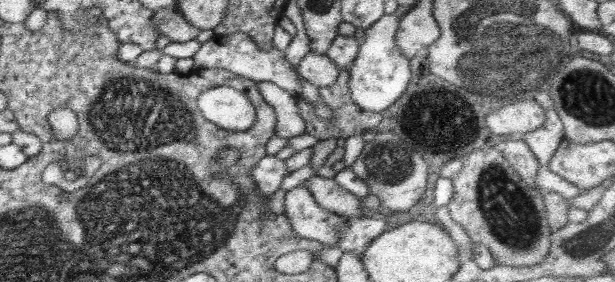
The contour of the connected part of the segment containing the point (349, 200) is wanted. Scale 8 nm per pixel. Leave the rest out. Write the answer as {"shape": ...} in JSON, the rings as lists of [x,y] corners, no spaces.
{"shape":[[[309,174],[304,185],[309,188],[319,207],[344,218],[364,217],[358,196],[340,187],[334,178],[327,179]]]}

